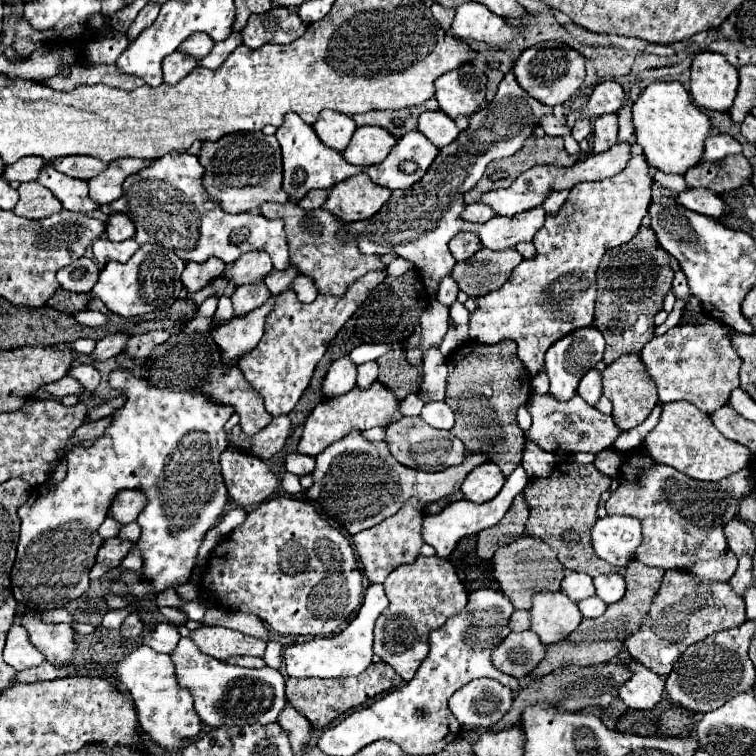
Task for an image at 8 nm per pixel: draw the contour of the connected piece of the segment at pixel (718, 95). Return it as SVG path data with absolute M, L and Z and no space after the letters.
M704 51L692 61L690 93L694 103L712 111L728 111L738 89L738 69L724 55Z

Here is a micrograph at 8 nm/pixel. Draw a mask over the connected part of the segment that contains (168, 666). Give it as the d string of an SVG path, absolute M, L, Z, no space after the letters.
M146 645L136 647L126 659L122 659L116 665L116 675L120 683L126 685L126 689L130 691L134 699L140 729L162 749L178 751L184 747L186 739L196 737L200 733L202 721L198 719L198 713L194 711L194 699L188 691L184 691L178 685L170 655L156 653L154 649Z

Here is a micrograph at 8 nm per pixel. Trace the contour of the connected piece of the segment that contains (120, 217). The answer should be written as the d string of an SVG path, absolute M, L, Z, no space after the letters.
M114 213L106 221L106 237L110 241L126 241L134 237L134 223L124 213Z

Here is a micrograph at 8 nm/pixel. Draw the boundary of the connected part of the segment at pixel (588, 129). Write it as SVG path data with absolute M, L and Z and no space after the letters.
M578 119L572 127L572 135L576 141L586 139L590 133L592 133L592 121L590 119Z

